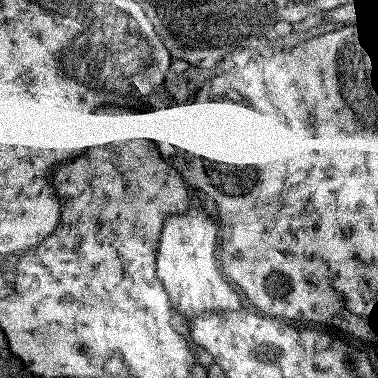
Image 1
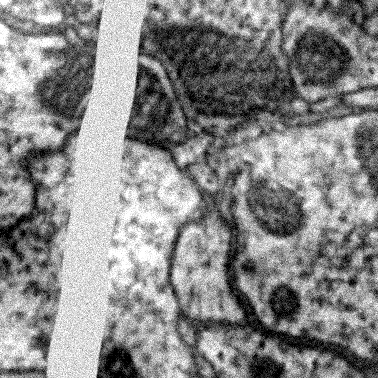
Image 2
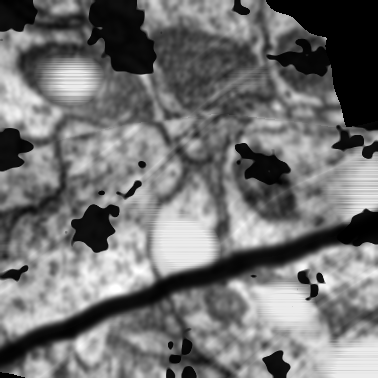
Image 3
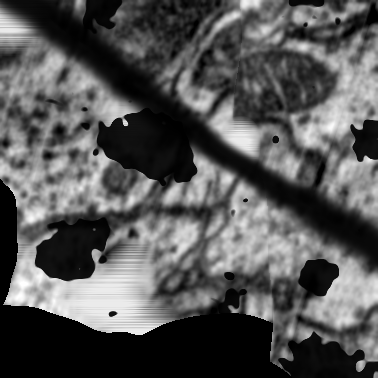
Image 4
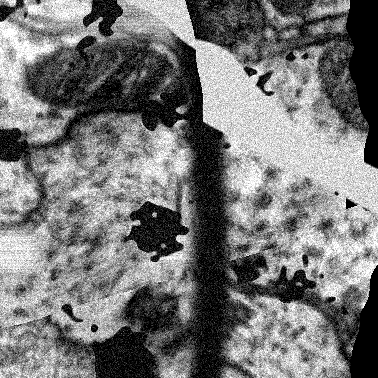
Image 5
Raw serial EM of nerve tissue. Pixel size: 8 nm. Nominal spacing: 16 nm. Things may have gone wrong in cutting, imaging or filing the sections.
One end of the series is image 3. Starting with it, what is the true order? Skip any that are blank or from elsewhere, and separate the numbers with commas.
3, 5, 4, 2, 1

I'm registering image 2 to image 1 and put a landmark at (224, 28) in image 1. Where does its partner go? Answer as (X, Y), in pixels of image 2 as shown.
(239, 98)

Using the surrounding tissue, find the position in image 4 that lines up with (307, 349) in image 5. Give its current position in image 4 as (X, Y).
(44, 284)

